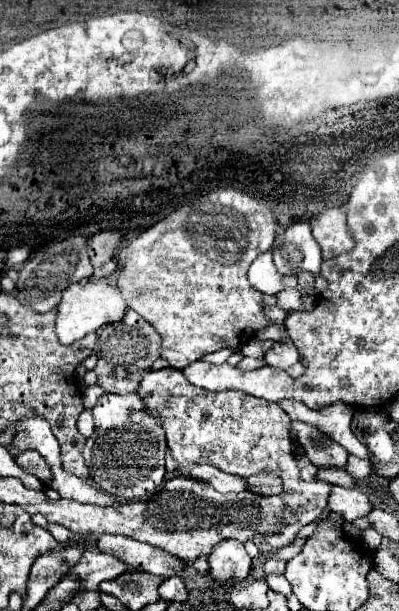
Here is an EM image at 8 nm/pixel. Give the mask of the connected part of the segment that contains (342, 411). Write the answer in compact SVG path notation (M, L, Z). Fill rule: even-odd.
M282 400L278 404L282 406L284 412L288 412L288 416L308 424L316 424L318 428L322 428L324 434L328 434L332 440L342 444L350 454L356 454L368 460L370 456L368 446L350 428L354 408L344 406L340 402L322 410L308 410L302 402L296 402L296 400Z

